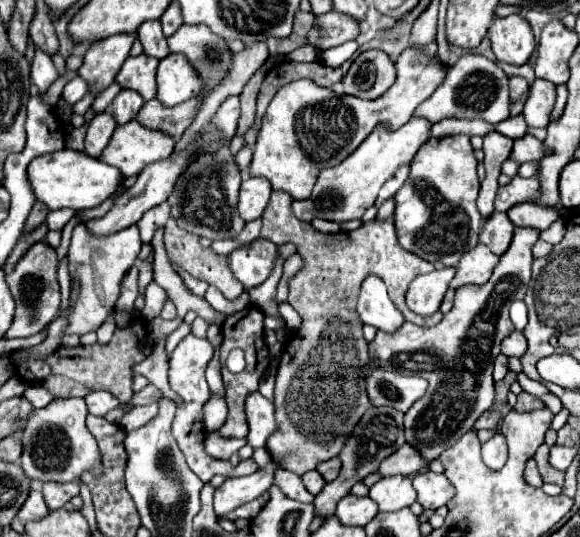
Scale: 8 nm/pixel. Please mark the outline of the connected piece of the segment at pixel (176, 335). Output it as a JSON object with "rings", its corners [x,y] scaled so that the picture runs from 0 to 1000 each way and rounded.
{"rings":[[[314,603],[307,615],[300,615],[300,618],[286,629],[286,659],[290,659],[290,663],[300,655],[300,648],[307,644],[307,637],[310,637],[324,618],[328,618],[328,607],[324,607],[324,603]]]}

